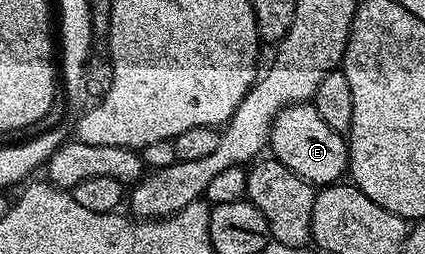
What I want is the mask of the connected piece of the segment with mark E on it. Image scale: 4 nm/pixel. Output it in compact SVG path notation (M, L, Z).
M310 102L295 103L277 113L271 126L269 151L292 173L301 176L305 182L312 185L340 182L349 167L346 138L340 132L329 129L329 125L321 121L321 113L317 113L317 109Z

